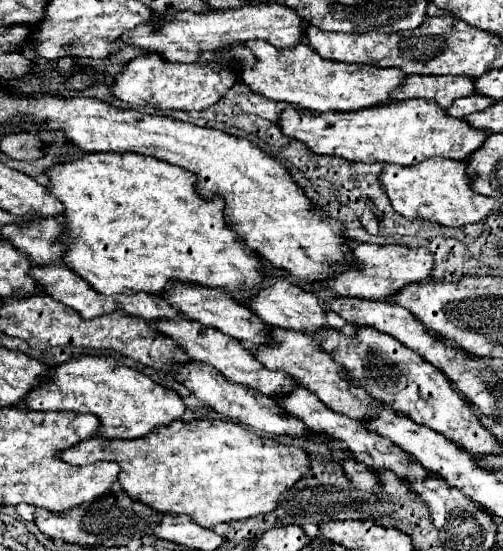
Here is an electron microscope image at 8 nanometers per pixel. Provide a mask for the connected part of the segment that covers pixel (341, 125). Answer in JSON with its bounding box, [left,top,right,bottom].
[277,100,487,166]

